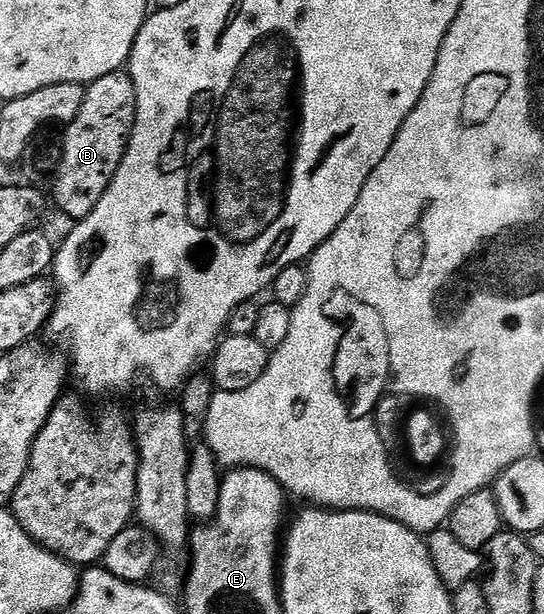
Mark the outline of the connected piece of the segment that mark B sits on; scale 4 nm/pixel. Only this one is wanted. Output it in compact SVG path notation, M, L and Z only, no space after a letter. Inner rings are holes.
M129 73L100 76L100 80L86 86L84 108L80 108L80 116L65 127L66 135L60 138L62 163L58 177L52 183L53 205L55 202L73 220L81 220L100 204L100 196L104 196L124 160L135 120L136 88Z

